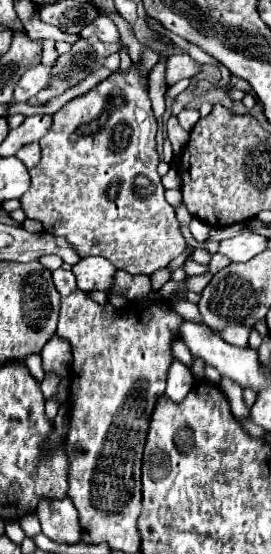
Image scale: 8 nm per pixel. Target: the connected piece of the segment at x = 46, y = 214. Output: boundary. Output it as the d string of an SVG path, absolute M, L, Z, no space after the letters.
M145 45L141 63L133 63L127 71L111 73L87 95L69 101L55 113L53 127L39 141L43 153L41 163L35 169L29 169L31 187L21 197L25 215L29 219L43 221L45 231L67 237L67 241L79 249L81 257L101 255L117 269L147 275L167 267L187 247L179 231L175 211L165 201L165 189L161 185L161 175L157 173L157 119L149 99L149 71L153 67L153 59L155 51Z

